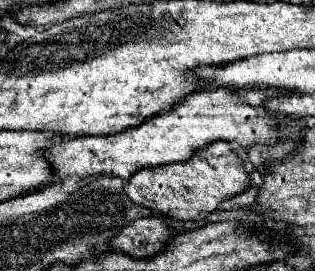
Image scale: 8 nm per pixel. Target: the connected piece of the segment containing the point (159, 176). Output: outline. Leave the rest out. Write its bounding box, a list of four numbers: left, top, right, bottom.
[125,142,251,220]

